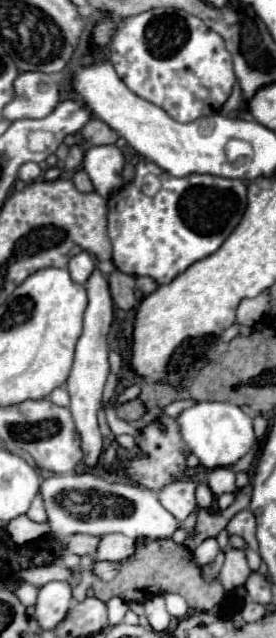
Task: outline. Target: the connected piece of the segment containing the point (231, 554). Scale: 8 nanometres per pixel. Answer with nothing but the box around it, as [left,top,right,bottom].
[218,547,252,591]

